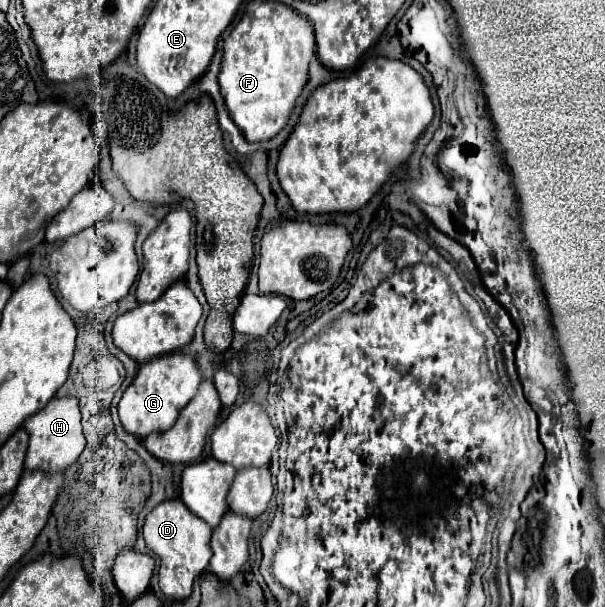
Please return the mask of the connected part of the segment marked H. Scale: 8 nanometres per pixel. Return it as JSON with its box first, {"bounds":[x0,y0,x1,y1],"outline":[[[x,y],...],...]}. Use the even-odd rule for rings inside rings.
{"bounds":[24,397,86,473],"outline":[[[54,397],[44,409],[34,413],[24,423],[30,441],[28,441],[28,453],[24,459],[26,469],[40,469],[44,473],[58,473],[68,469],[84,451],[86,439],[82,435],[80,425],[80,409],[76,397]]]}

